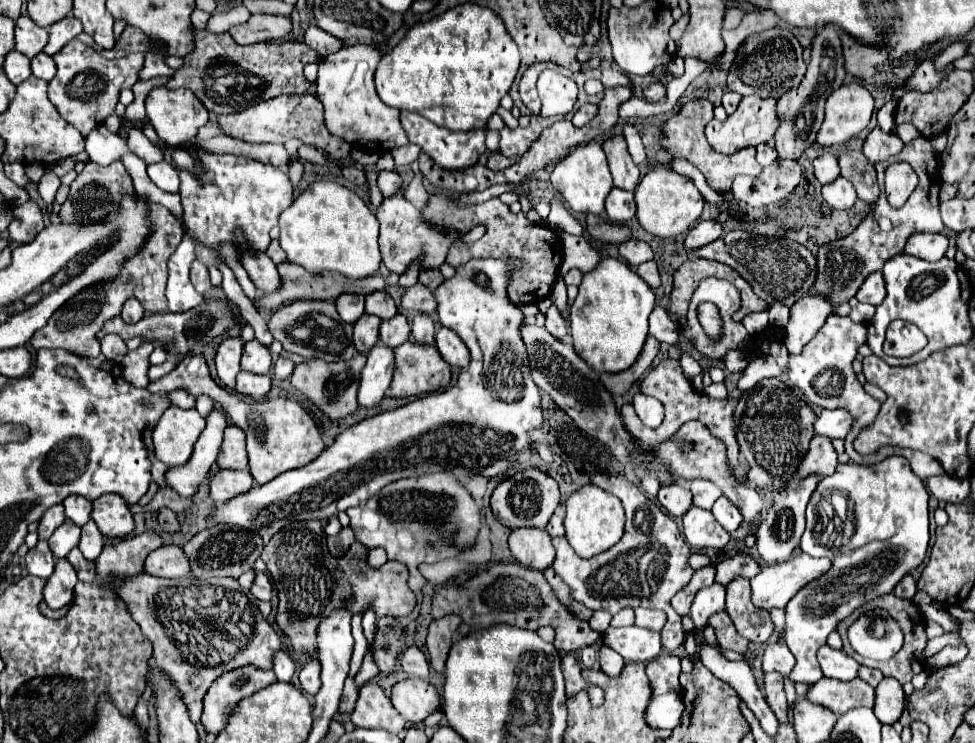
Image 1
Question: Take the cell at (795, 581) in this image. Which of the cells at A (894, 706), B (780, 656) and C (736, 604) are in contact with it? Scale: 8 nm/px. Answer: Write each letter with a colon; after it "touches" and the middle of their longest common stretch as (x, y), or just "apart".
A: apart
B: apart
C: touches (753, 602)

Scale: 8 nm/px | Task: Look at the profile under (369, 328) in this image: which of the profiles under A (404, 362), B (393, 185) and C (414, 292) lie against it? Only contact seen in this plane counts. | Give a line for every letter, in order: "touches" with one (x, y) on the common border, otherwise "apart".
A: apart
B: apart
C: apart

